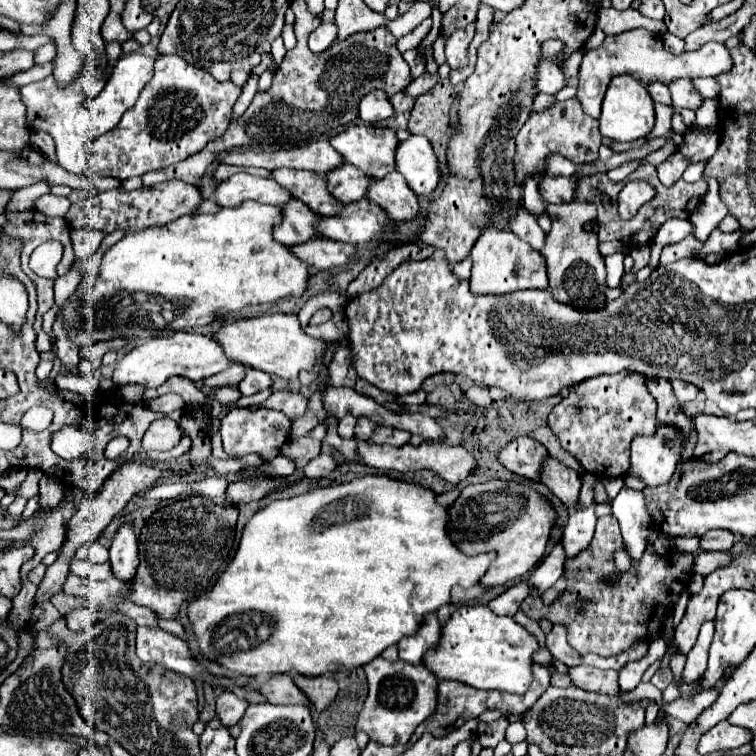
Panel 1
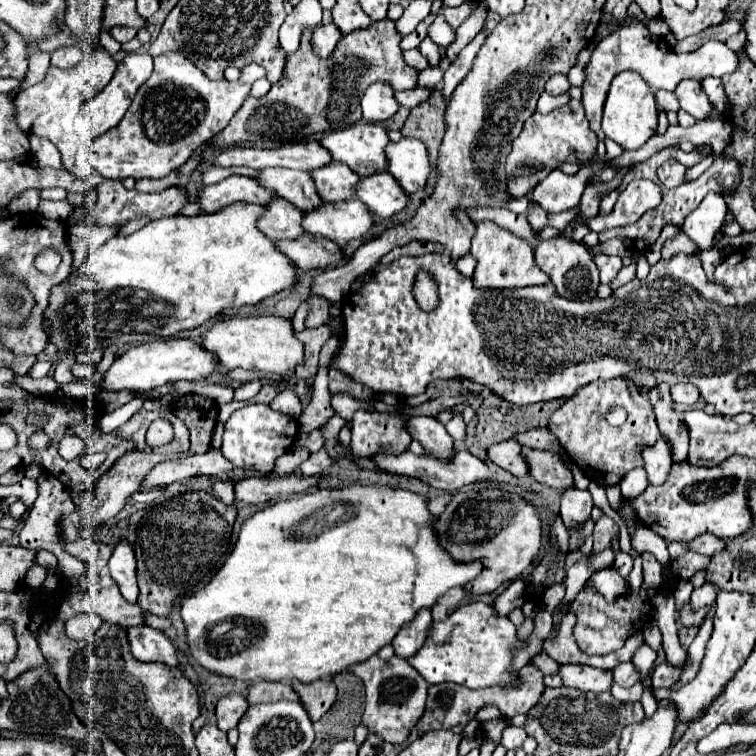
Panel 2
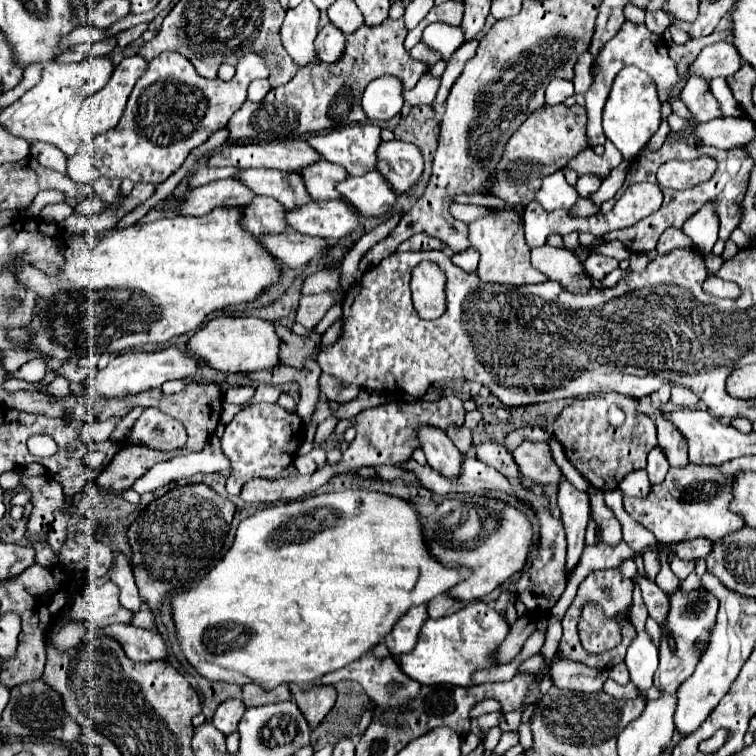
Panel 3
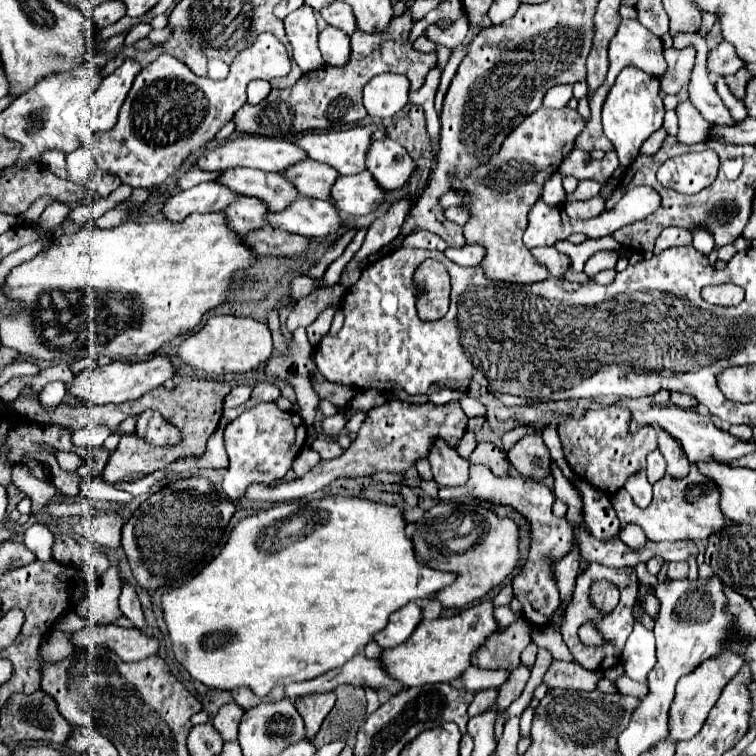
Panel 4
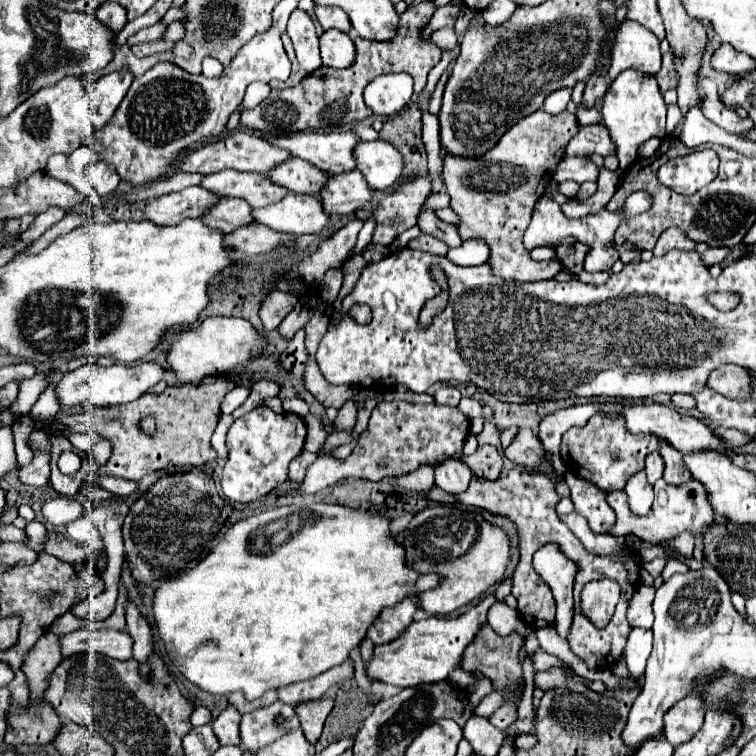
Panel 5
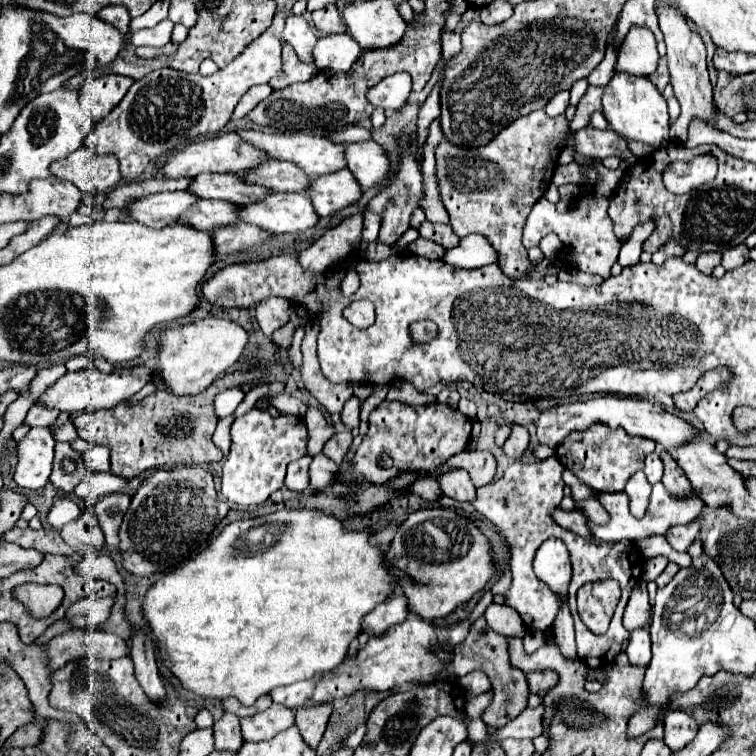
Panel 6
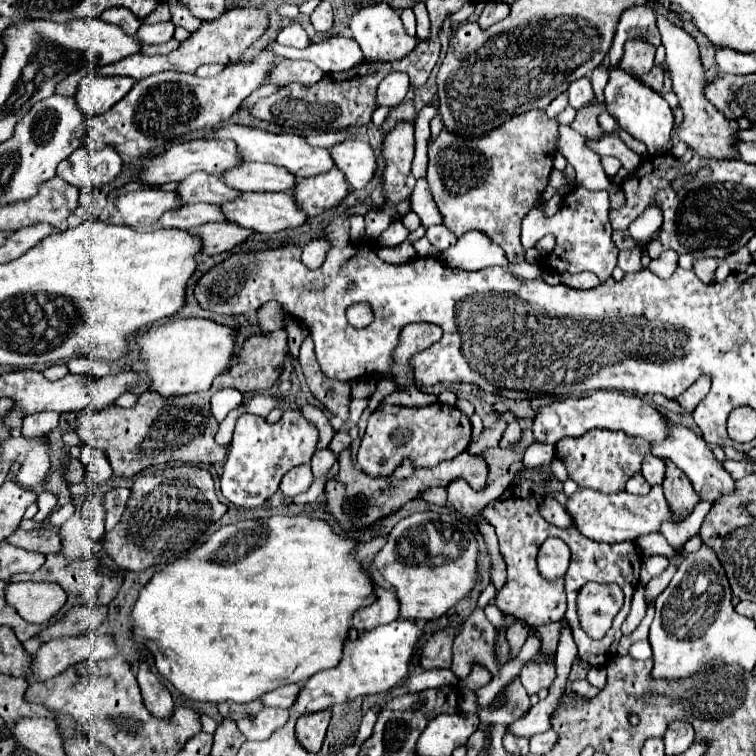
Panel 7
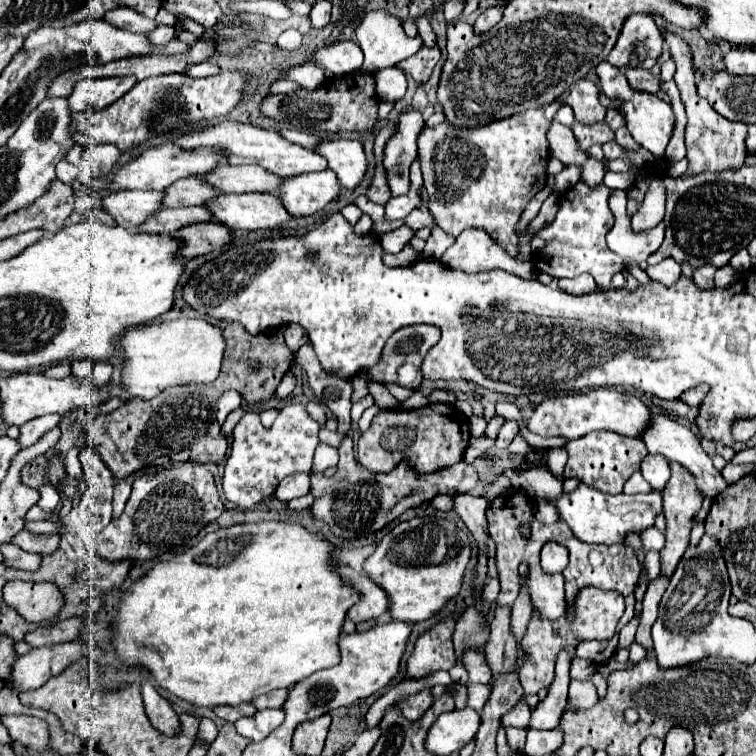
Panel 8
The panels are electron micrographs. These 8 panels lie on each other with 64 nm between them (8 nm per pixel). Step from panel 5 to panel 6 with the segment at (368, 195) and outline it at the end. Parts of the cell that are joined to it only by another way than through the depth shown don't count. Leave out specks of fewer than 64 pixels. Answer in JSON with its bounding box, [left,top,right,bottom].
[308,168,362,218]

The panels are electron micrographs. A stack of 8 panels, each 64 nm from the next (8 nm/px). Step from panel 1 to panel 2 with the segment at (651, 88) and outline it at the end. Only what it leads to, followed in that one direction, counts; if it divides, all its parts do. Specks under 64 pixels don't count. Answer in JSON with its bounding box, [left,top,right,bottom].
[654,90,680,110]

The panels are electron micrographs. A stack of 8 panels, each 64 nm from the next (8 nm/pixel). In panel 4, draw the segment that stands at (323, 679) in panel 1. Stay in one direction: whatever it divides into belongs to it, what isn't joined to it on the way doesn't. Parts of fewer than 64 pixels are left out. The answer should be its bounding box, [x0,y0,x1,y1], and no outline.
[294,692,336,740]

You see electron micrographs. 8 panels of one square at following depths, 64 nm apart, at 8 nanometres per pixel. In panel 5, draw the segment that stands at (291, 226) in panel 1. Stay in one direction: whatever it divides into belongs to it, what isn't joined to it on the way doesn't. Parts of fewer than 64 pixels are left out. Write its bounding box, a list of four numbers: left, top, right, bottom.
[202,198,254,234]

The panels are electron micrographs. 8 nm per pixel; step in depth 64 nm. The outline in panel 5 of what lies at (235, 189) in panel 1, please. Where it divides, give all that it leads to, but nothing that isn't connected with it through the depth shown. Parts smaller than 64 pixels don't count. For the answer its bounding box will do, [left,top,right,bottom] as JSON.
[144,186,220,226]

